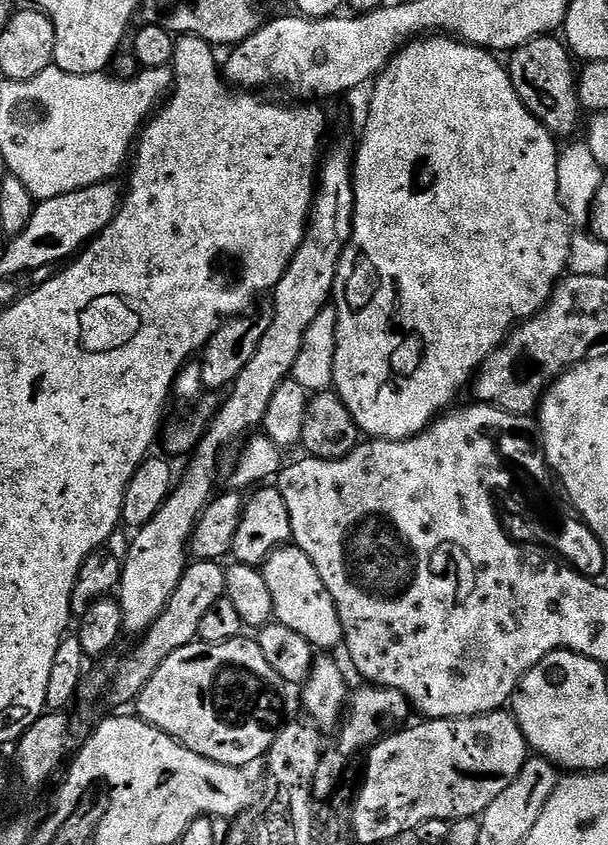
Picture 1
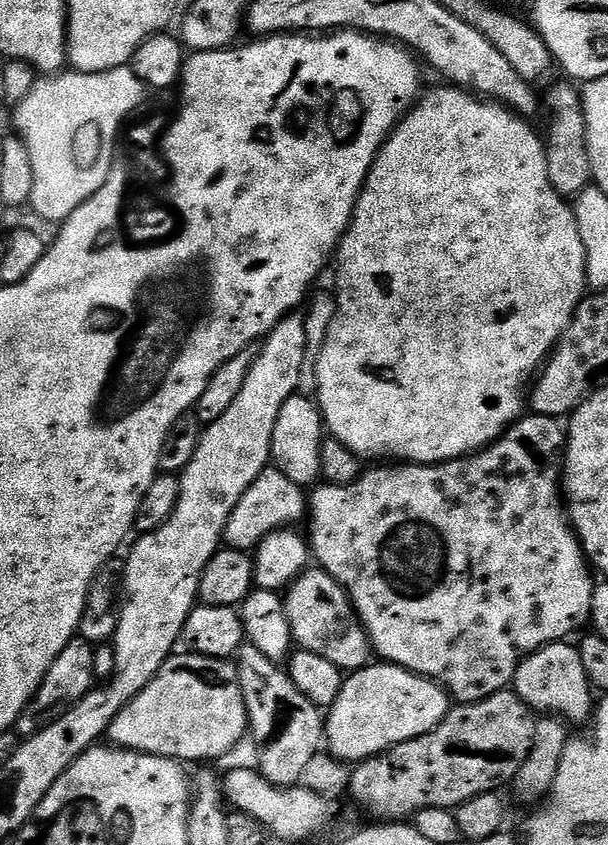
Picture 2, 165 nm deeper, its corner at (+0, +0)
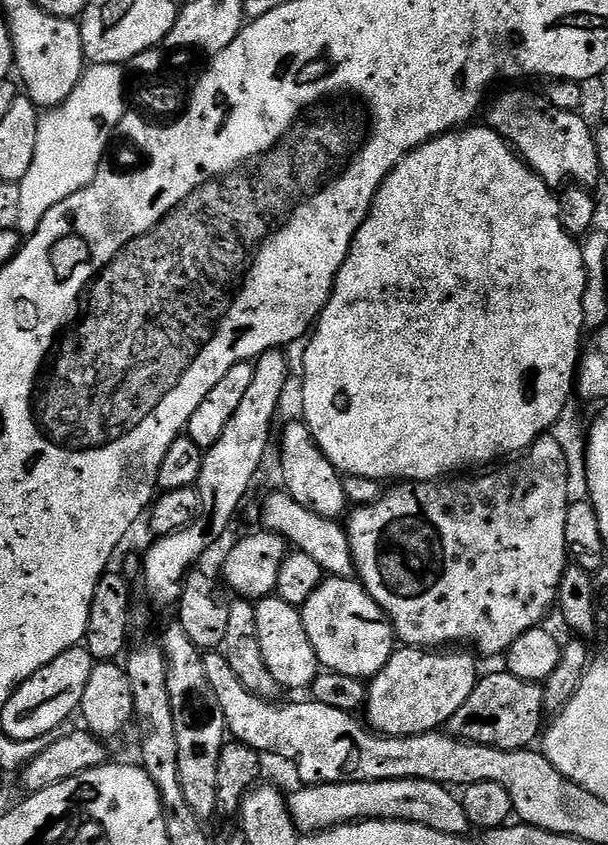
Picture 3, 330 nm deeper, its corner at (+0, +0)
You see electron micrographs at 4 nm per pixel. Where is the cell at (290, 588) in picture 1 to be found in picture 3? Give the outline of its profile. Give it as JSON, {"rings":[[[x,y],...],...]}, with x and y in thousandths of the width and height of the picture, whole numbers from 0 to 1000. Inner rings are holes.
{"rings":[[[535,684],[493,721],[493,730],[528,787],[538,794],[569,798],[576,802],[604,806],[622,799],[655,762],[645,747],[645,735],[586,684]]]}

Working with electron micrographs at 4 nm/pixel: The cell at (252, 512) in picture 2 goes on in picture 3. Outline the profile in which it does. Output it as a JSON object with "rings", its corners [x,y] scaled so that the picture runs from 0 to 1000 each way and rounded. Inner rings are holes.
{"rings":[[[465,580],[447,582],[434,592],[428,601],[428,615],[433,628],[449,630],[464,638],[472,639],[485,652],[497,656],[510,656],[523,670],[539,682],[554,682],[564,686],[577,686],[586,682],[582,660],[576,651],[572,631],[567,621],[558,614],[538,615],[484,594],[484,589]]]}

